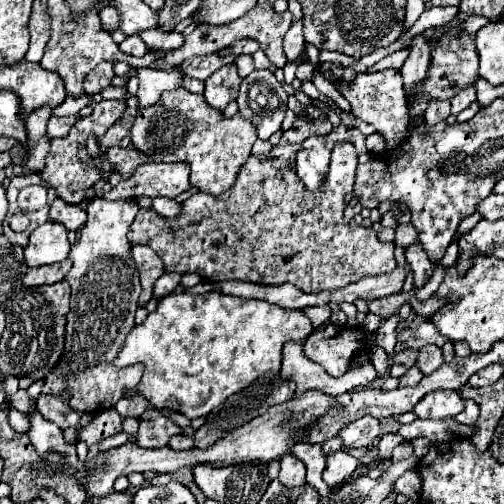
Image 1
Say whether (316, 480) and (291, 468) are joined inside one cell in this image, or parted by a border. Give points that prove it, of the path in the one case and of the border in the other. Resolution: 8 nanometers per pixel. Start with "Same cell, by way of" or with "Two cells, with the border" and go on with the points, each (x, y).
Two cells, with the border (290, 452), (294, 456), (296, 456), (297, 459), (300, 459), (301, 463), (305, 464), (305, 469), (308, 475), (308, 484)

